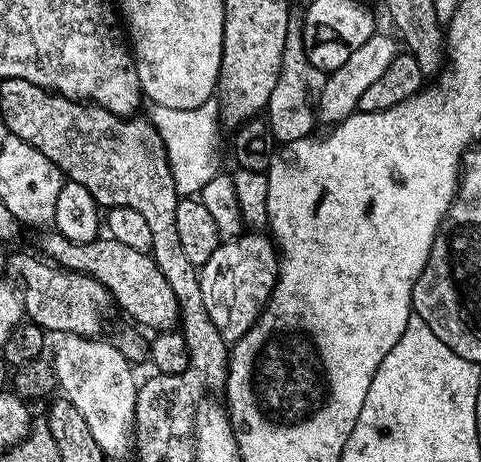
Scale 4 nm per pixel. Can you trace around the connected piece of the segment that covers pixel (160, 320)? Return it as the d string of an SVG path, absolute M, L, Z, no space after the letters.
M55 229L45 230L41 235L44 236L40 239L39 254L45 260L65 271L80 271L94 277L108 290L111 302L115 306L117 303L130 318L137 319L141 328L153 327L151 330L159 333L177 326L180 306L174 297L174 289L170 289L166 277L162 277L162 269L158 269L149 252L130 249L130 245L122 245L122 241L111 237L75 243L59 235Z

